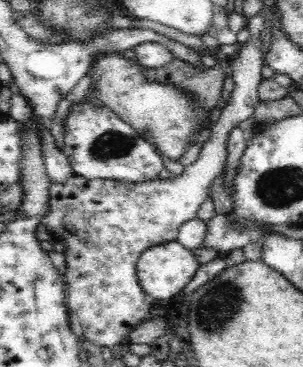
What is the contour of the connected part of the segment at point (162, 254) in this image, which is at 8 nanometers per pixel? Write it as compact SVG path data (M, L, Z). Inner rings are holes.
M177 240L149 247L137 259L135 269L137 278L151 301L170 300L177 297L194 277L196 270L201 265L196 260L192 250L184 247Z

